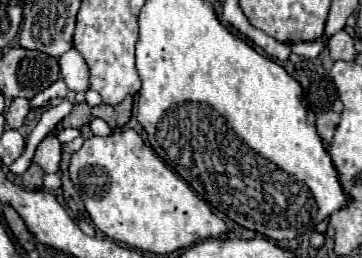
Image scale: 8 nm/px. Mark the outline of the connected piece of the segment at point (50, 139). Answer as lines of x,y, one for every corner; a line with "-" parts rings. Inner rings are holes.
57,125
51,129
51,133
47,137
41,139
41,143
35,149
33,155
33,163
37,163
45,173
55,173
59,169
59,161
61,161
61,143
55,137

